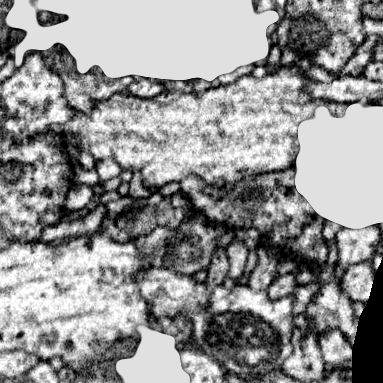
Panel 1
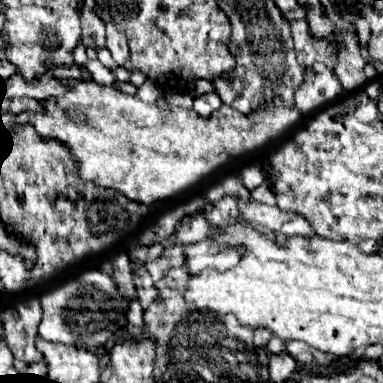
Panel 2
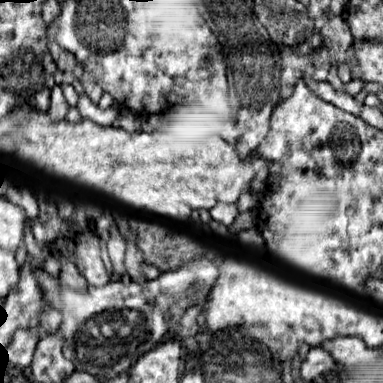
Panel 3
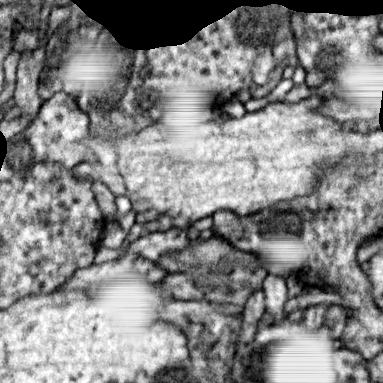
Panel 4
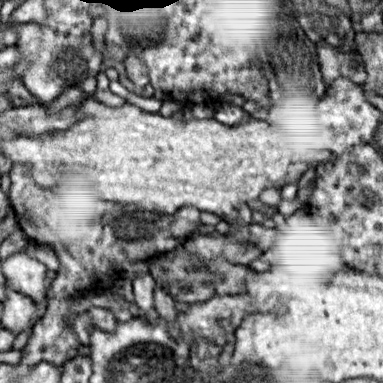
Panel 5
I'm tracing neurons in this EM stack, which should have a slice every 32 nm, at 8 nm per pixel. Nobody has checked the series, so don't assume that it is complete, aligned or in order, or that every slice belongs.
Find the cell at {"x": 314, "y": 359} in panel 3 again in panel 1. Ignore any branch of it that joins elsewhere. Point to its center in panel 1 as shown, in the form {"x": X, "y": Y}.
{"x": 42, "y": 375}

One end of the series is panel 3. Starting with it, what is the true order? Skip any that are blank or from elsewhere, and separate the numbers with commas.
3, 1, 5, 4, 2

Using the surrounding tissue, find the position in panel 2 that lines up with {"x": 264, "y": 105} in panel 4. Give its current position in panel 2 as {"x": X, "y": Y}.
{"x": 116, "y": 88}

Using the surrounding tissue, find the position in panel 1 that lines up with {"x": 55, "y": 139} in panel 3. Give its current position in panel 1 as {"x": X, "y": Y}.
{"x": 274, "y": 90}

